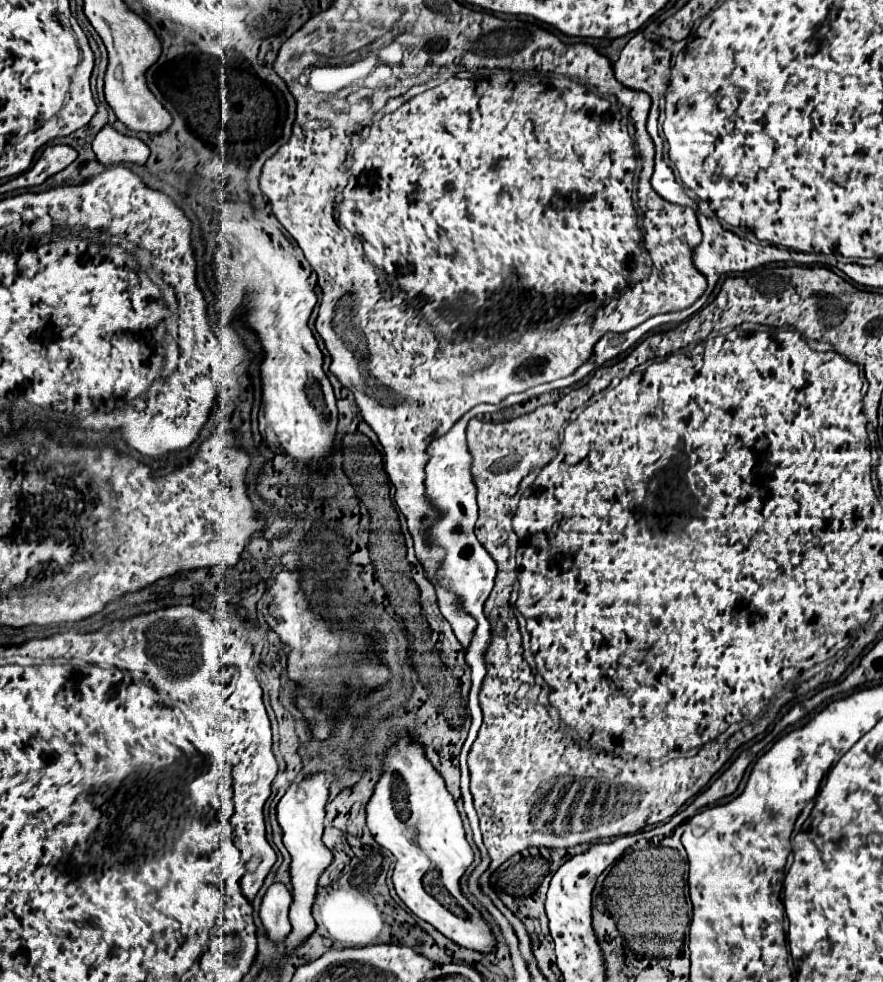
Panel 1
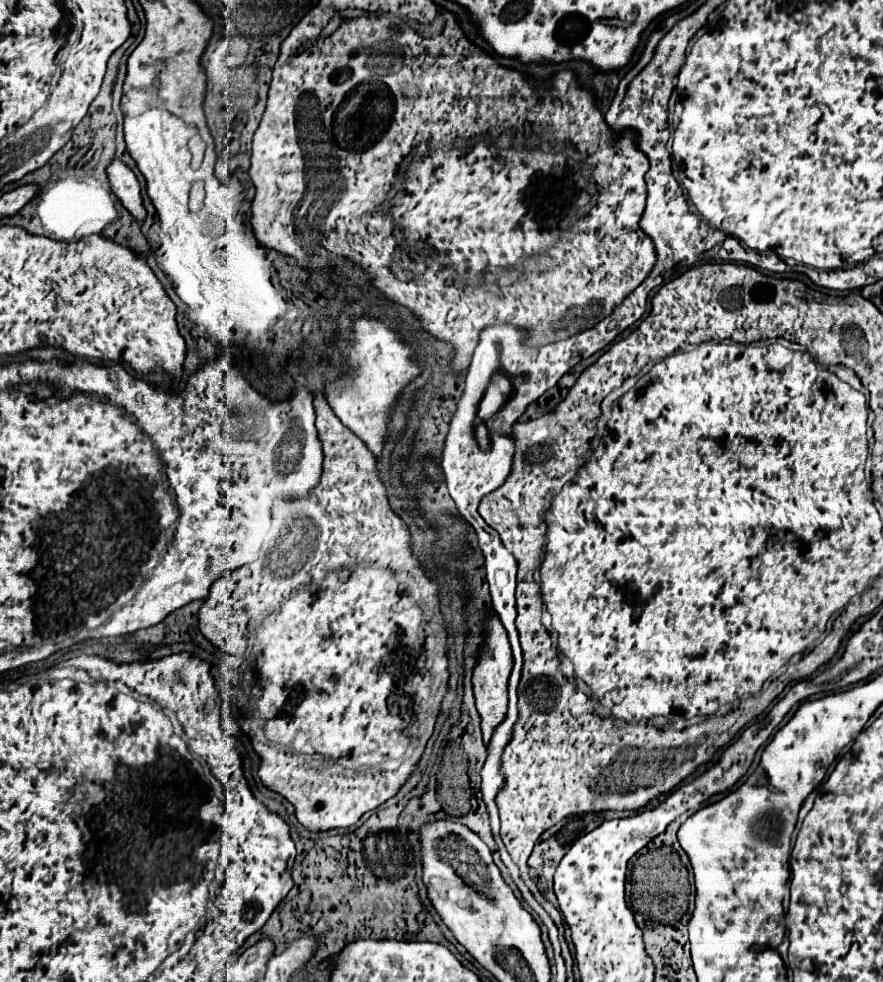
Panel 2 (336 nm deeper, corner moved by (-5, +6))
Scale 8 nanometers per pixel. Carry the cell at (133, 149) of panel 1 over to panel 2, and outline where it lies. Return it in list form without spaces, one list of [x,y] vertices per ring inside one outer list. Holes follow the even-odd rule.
[[[113,158],[111,164],[107,166],[107,176],[109,176],[109,184],[113,194],[121,200],[121,204],[139,220],[143,222],[145,218],[145,208],[143,208],[143,200],[141,200],[141,186],[139,180],[135,178],[133,170],[121,162],[119,158]]]

